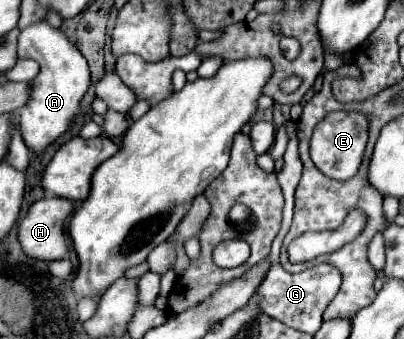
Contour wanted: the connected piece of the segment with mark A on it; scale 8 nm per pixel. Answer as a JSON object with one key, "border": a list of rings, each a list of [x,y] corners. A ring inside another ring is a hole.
{"border":[[[40,19],[20,31],[18,55],[34,59],[40,65],[40,73],[30,81],[30,99],[18,111],[18,123],[26,145],[40,153],[54,139],[58,139],[76,117],[80,101],[90,87],[90,71],[76,45],[70,43],[66,35],[52,27],[46,19]]]}

